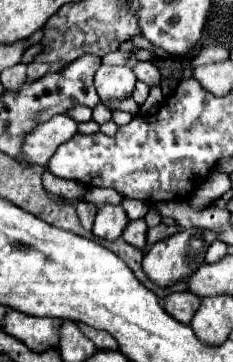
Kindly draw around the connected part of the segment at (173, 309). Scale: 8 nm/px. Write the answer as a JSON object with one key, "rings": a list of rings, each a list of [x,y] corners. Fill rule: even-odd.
{"rings":[[[173,292],[163,300],[163,308],[177,322],[189,324],[199,308],[199,296],[195,296],[193,292]]]}

